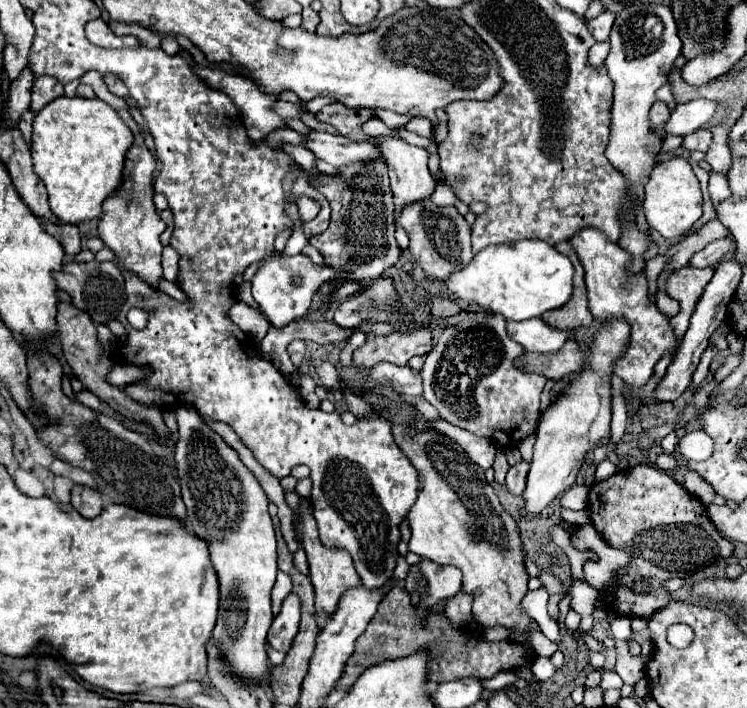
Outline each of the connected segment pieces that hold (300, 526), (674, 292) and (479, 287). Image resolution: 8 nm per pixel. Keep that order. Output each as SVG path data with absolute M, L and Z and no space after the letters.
M305 499L301 503L301 519L295 525L295 529L301 535L301 545L307 551L307 559L309 559L309 579L311 579L313 591L315 591L315 611L317 613L325 613L325 615L333 615L335 609L337 609L337 603L339 603L341 595L345 591L353 589L353 587L359 587L361 585L361 579L359 579L355 567L353 567L351 555L347 551L323 547L323 543L319 541L317 525L315 525L315 519L313 519L311 511L313 511L311 509L311 503Z
M683 267L679 271L673 271L667 279L667 295L677 299L681 310L670 319L675 336L681 339L686 333L691 315L695 311L697 299L701 297L705 285L711 281L715 269L713 267L705 267L705 269L697 269L697 267Z
M525 239L505 245L491 245L473 257L471 265L447 281L449 297L467 305L481 305L501 313L505 319L523 321L541 317L545 311L563 307L573 293L573 265L545 241Z

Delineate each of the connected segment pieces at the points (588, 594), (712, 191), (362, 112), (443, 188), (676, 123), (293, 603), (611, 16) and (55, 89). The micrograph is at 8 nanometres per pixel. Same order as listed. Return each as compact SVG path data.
M569 581L567 593L571 595L571 609L581 615L577 633L587 633L593 627L593 609L595 609L593 603L595 603L595 597L599 595L599 591L593 589L593 585L589 585L589 583Z
M715 171L709 173L709 195L711 195L711 201L713 201L715 205L717 205L719 201L731 197L727 175L721 175L721 173L715 173Z
M333 103L333 105L325 105L315 119L319 123L327 123L333 125L337 129L339 135L349 137L351 141L371 141L377 149L379 149L379 139L377 137L369 137L363 133L361 125L369 119L377 117L373 109L349 109L341 103Z
M437 185L437 187L435 187L435 193L433 193L433 197L431 197L431 201L433 201L435 205L445 207L445 205L453 205L453 203L457 201L457 197L455 197L455 193L453 193L447 185Z
M695 99L689 101L685 105L677 105L677 109L671 113L669 121L665 123L667 129L663 133L663 137L667 135L689 135L691 131L697 131L701 127L707 127L711 117L717 111L717 103L715 101L707 101L707 99Z
M289 595L285 601L283 601L283 607L281 607L281 613L273 619L273 625L269 629L269 645L277 651L283 651L287 653L291 643L293 643L293 637L297 635L297 629L299 629L299 619L301 619L301 605L299 605L299 599L297 595Z
M603 11L599 17L595 17L593 21L587 23L587 29L589 29L589 33L591 33L597 41L607 41L607 39L609 39L609 31L611 31L611 27L613 27L613 21L615 21L615 13Z
M43 75L43 77L37 77L35 81L33 81L33 93L31 93L31 111L33 113L37 113L37 111L41 111L47 103L51 103L53 99L57 99L57 97L61 97L63 95L63 85L57 81L57 79L53 79L53 77L49 77L49 75Z

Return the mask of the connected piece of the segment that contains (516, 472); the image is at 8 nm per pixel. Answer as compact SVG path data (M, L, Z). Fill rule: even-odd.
M521 461L517 465L513 465L507 473L507 489L511 495L515 497L521 497L521 493L525 491L525 479L527 479L527 473L529 473L529 463Z

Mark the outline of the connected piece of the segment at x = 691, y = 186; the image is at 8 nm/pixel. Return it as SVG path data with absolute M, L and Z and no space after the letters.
M675 157L655 165L649 183L645 185L645 201L643 201L643 211L651 229L655 229L665 239L685 237L701 217L701 203L703 197L699 181L687 159Z

